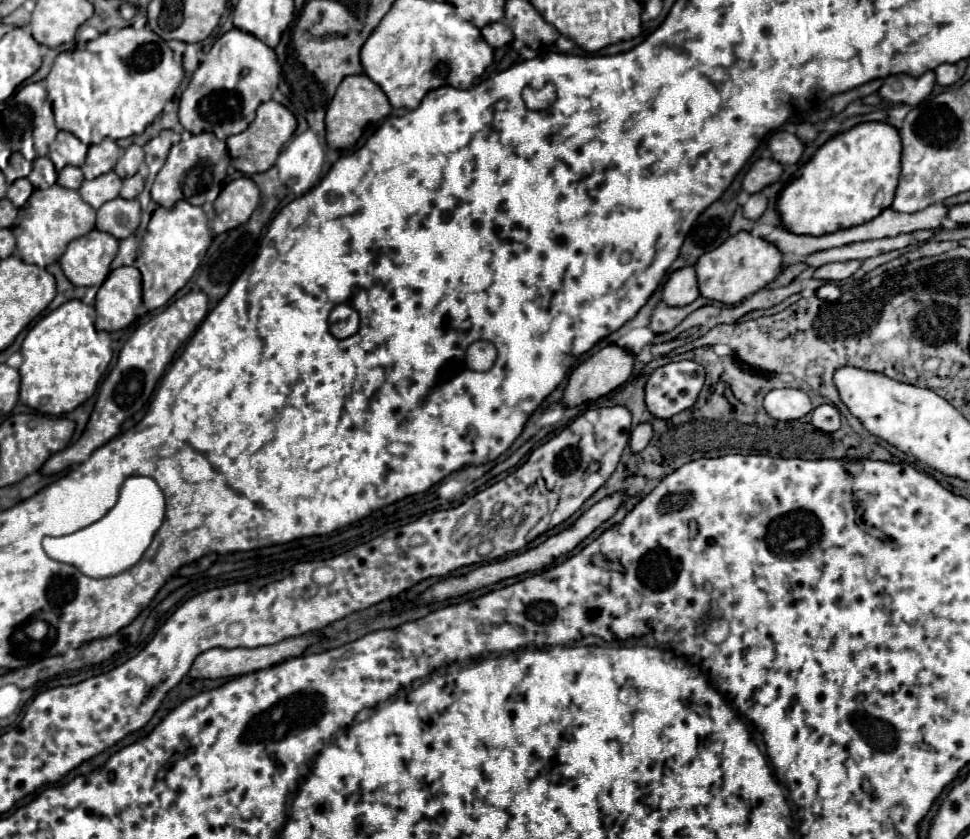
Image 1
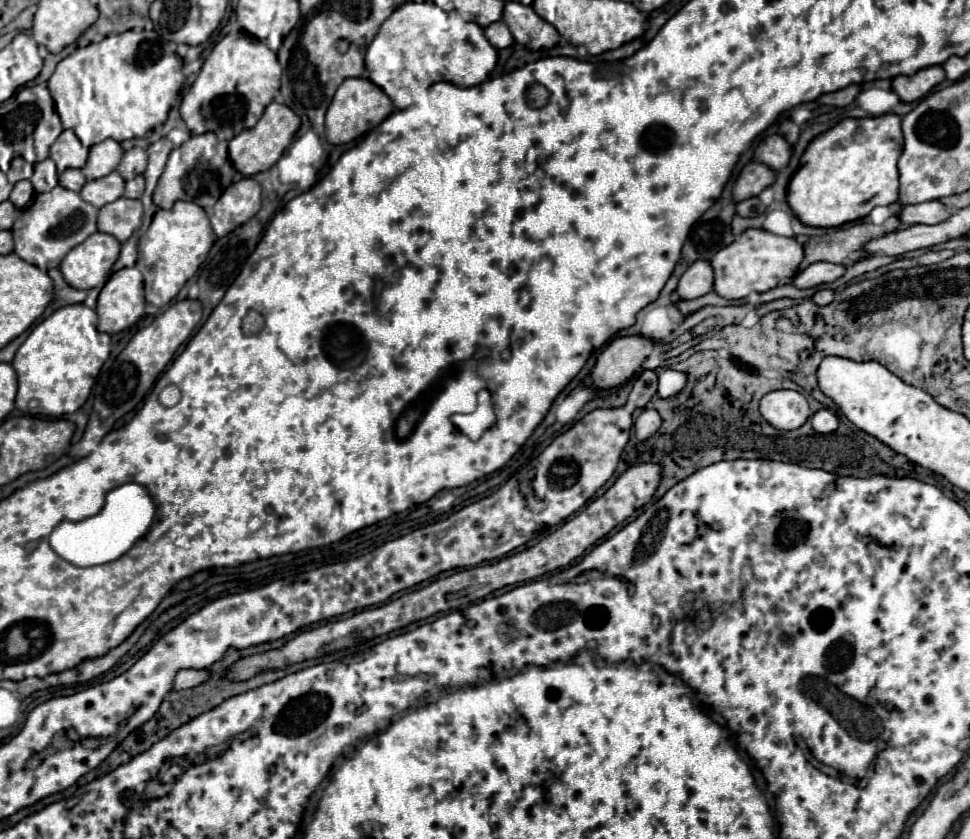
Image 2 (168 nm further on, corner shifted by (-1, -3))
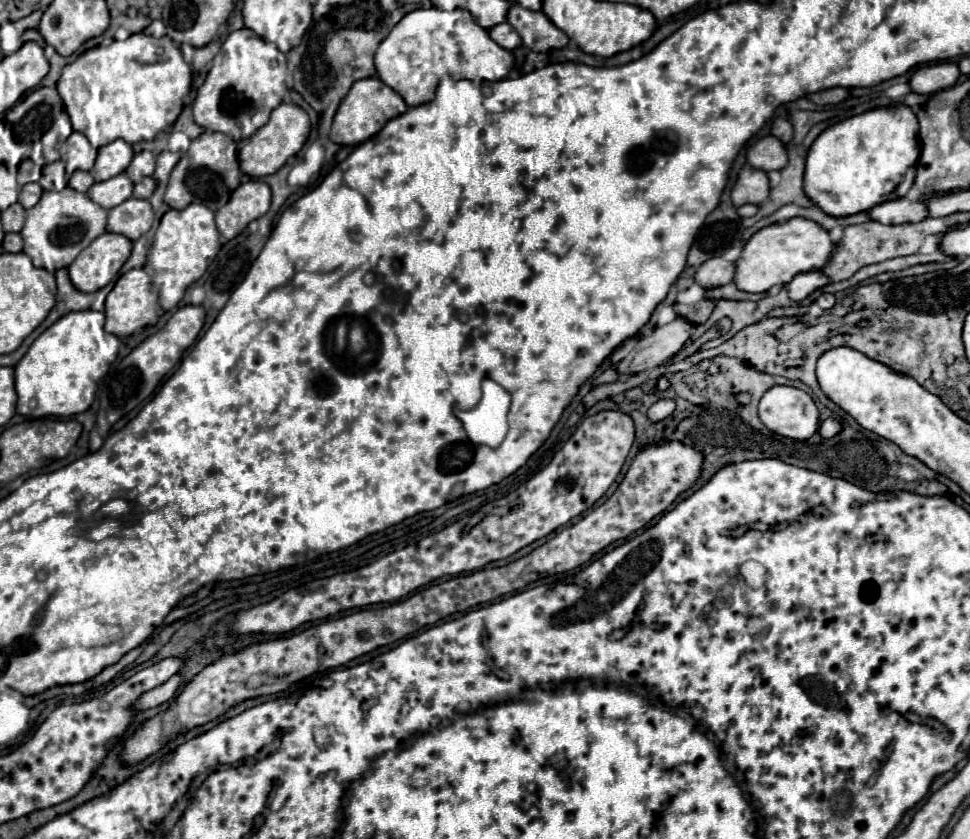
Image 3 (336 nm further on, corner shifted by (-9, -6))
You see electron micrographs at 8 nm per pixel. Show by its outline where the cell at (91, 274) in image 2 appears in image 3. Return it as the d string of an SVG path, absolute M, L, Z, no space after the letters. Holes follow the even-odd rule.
M106 232L106 234L98 236L68 266L68 274L70 274L70 280L72 280L74 288L78 288L80 292L96 292L96 290L104 288L108 282L112 282L112 280L118 278L118 272L120 272L122 264L128 260L130 252L132 252L132 242L126 236L112 234L112 232Z

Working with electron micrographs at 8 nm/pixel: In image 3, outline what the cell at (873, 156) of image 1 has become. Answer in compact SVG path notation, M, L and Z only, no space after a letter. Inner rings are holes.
M906 104L886 106L866 110L858 116L846 118L828 126L810 146L806 156L806 172L804 172L804 192L806 196L820 206L830 216L848 216L870 210L872 206L902 198L914 184L914 172L920 156L920 142L918 142L918 118L914 116L912 108Z

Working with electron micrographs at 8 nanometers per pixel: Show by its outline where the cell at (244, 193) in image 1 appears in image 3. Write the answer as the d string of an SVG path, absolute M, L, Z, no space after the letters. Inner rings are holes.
M248 180L240 184L226 206L216 212L218 232L232 240L238 236L252 220L264 216L270 208L270 186L260 180Z

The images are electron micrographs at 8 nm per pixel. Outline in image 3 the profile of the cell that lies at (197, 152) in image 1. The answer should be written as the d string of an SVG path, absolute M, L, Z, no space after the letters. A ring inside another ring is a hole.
M206 130L196 140L192 140L188 152L184 152L180 162L174 166L164 202L176 210L182 210L192 202L200 202L210 210L218 210L228 202L234 188L238 188L240 178L242 178L242 172L238 168L236 142L222 132Z

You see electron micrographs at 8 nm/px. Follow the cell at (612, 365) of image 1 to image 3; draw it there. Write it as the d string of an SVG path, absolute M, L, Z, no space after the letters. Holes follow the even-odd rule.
M676 316L670 324L660 326L650 336L640 338L634 350L618 364L618 372L622 376L630 376L668 362L688 342L690 332L692 322Z

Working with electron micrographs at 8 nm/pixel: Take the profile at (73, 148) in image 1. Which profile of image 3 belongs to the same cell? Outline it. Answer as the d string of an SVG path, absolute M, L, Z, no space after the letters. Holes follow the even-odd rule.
M72 132L68 136L68 140L60 148L60 154L66 164L66 174L72 174L74 170L90 170L96 162L96 150L80 132Z

